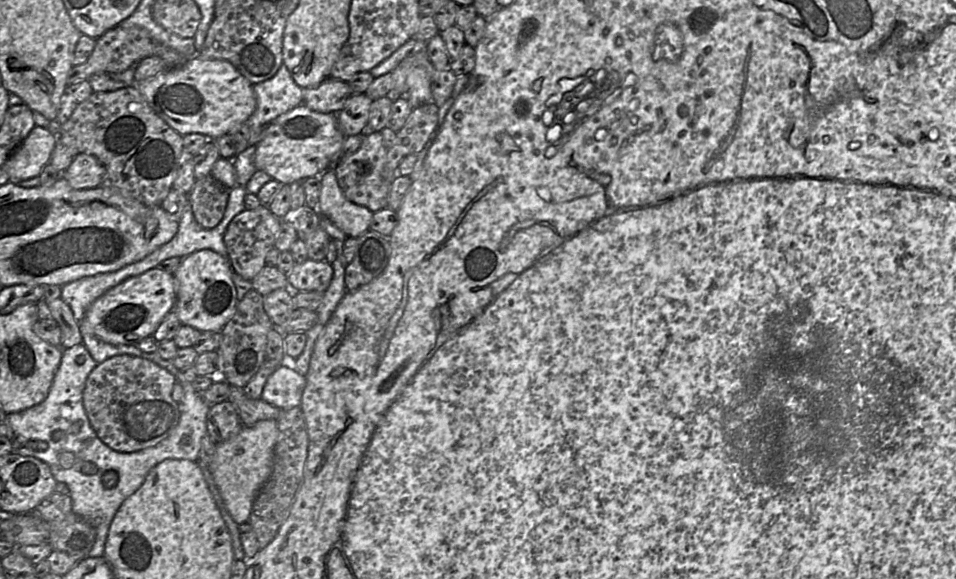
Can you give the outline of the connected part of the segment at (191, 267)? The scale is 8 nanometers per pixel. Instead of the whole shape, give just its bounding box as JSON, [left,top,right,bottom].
[173,249,238,333]

